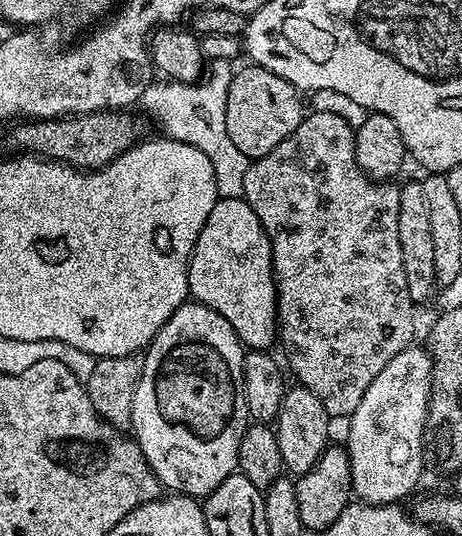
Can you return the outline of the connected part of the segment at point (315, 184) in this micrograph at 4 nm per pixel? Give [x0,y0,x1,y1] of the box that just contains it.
[243,111,413,417]

